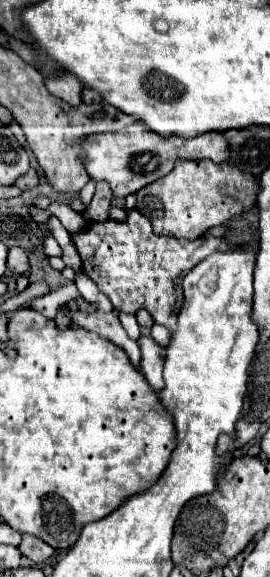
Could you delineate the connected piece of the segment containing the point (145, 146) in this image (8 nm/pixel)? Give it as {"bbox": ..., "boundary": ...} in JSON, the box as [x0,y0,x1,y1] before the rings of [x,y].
{"bbox":[79,124,229,198],"boundary":[[[131,124],[125,132],[93,134],[79,144],[81,144],[81,150],[85,152],[83,164],[89,178],[93,182],[105,180],[113,190],[113,198],[125,198],[129,194],[135,194],[143,186],[151,184],[153,180],[163,178],[165,174],[169,174],[177,158],[183,158],[183,160],[209,158],[213,162],[225,162],[229,158],[227,142],[221,132],[207,132],[189,140],[175,138],[175,136],[161,138],[143,124]]]}

